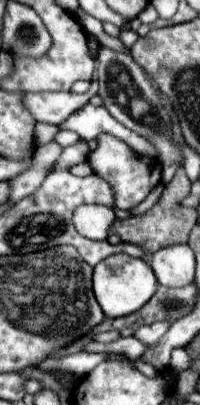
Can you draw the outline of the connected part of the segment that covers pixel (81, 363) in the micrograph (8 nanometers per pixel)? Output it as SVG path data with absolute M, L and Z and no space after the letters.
M76 353L66 357L50 357L38 364L38 368L44 371L59 369L63 371L74 371L78 375L90 373L98 363L102 363L110 353Z

